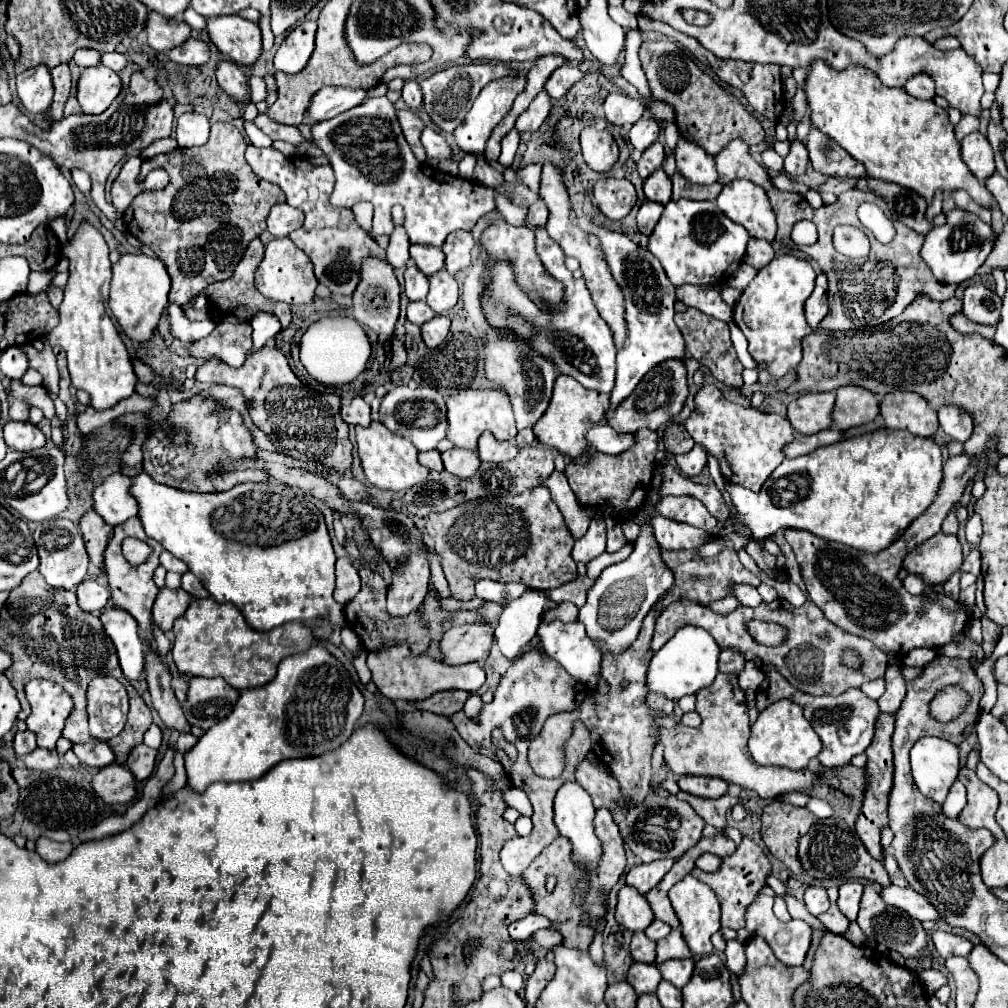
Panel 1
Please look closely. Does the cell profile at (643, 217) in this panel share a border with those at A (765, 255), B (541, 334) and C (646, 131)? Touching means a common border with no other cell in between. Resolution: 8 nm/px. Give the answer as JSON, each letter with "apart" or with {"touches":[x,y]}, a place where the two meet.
{"A":"apart","B":"apart","C":"apart"}

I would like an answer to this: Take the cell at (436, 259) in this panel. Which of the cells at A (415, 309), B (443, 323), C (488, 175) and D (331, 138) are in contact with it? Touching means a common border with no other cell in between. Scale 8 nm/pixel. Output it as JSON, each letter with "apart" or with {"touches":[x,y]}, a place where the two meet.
{"A":"apart","B":"apart","C":"apart","D":{"touches":[426,244]}}

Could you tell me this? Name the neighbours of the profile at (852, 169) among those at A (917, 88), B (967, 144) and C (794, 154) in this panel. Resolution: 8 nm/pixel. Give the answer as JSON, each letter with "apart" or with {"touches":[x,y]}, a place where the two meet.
{"A":"apart","B":"apart","C":{"touches":[807,152]}}

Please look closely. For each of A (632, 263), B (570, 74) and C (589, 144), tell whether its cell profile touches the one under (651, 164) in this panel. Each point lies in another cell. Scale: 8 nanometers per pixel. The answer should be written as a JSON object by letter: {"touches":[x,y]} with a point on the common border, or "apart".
{"A":"apart","B":"apart","C":"apart"}

